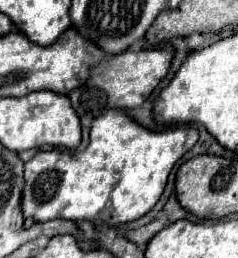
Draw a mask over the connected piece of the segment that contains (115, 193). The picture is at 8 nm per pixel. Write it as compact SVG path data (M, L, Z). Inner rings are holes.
M106 111L92 121L90 143L84 151L40 151L24 165L24 191L22 191L22 213L24 219L34 219L36 223L46 223L52 219L72 219L72 221L92 221L96 227L108 225L118 227L122 223L136 221L144 217L160 199L168 175L174 163L198 141L198 131L194 127L170 127L168 131L148 131L134 123L126 113Z

